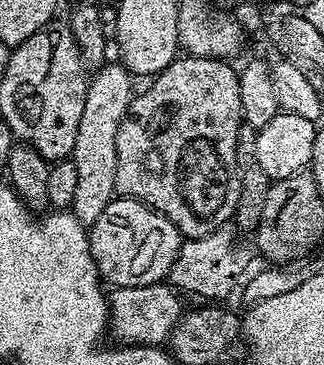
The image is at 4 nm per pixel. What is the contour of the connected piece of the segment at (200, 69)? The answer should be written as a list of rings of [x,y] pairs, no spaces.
[[[179,55],[176,56],[175,62],[169,67],[165,67],[159,73],[155,74],[153,80],[150,82],[151,85],[143,94],[132,96],[131,106],[127,109],[127,114],[125,119],[121,119],[121,127],[117,129],[117,179],[115,180],[115,191],[116,194],[122,195],[124,197],[134,197],[136,201],[142,201],[144,205],[150,205],[151,208],[156,209],[159,213],[164,213],[169,220],[179,228],[180,234],[184,238],[201,237],[207,236],[215,229],[222,229],[228,224],[235,216],[235,209],[239,205],[239,196],[242,195],[245,188],[245,182],[239,177],[239,172],[237,171],[237,155],[235,154],[235,148],[237,147],[237,131],[242,127],[245,122],[243,120],[243,112],[241,111],[241,87],[239,86],[239,75],[236,66],[226,65],[229,64],[226,60],[217,57],[199,57],[192,55]]]

